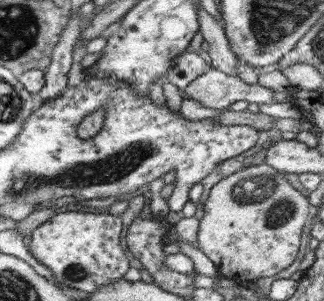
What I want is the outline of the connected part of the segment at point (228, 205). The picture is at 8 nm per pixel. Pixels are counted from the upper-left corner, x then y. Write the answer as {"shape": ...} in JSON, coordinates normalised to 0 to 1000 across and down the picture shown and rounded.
{"shape":[[[818,542],[769,548],[676,598],[645,631],[627,674],[627,718],[611,731],[611,831],[639,850],[676,917],[713,920],[735,940],[843,917],[910,864],[951,698],[951,658],[898,621],[870,575]]]}

